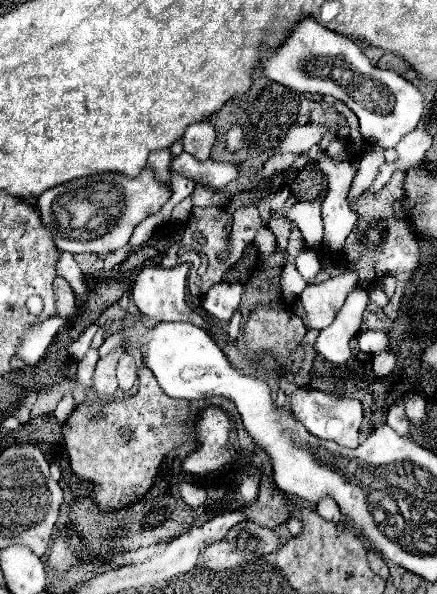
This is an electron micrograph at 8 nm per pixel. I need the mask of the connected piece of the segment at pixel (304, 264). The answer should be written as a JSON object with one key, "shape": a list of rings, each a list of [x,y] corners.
{"shape":[[[302,250],[298,252],[298,256],[294,258],[294,266],[300,270],[300,274],[304,276],[304,280],[310,284],[310,280],[320,272],[322,264],[320,264],[320,258],[316,256],[316,252],[312,250]]]}

